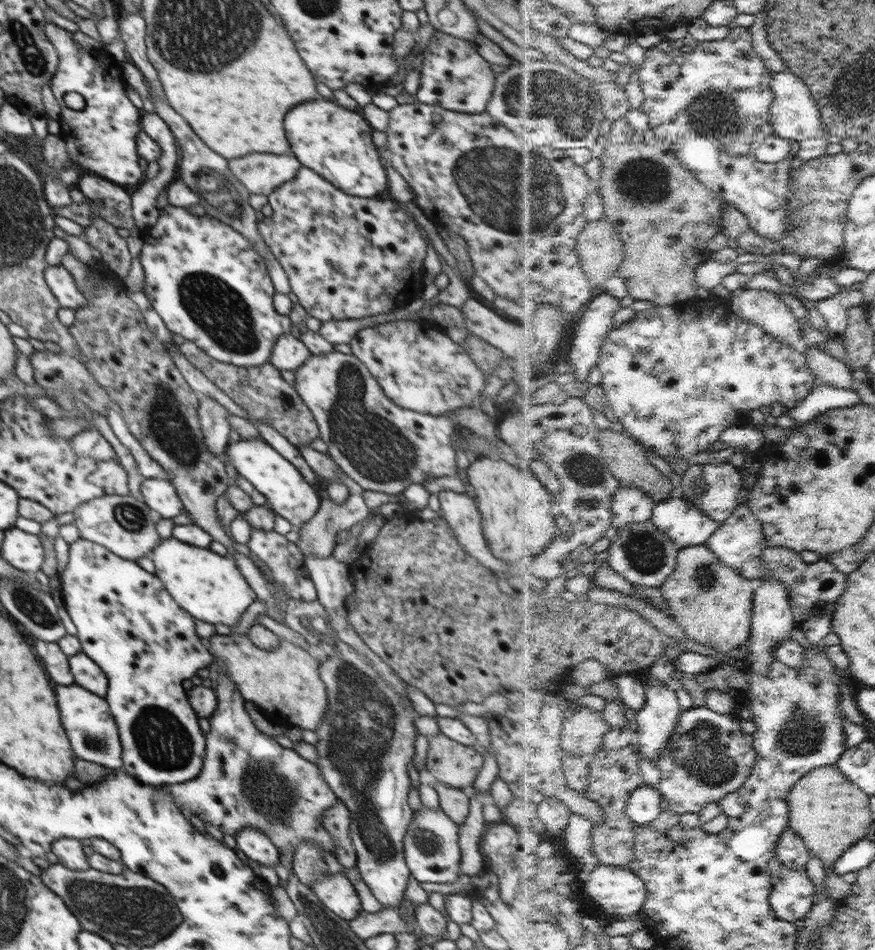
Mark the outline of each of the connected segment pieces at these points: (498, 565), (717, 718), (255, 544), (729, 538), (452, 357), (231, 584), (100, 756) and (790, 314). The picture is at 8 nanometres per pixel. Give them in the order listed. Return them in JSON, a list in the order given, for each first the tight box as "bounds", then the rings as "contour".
[{"bounds":[438,489,511,575],"contour":[[[444,489],[438,498],[440,515],[453,530],[457,548],[464,549],[473,561],[479,561],[489,570],[492,568],[494,572],[500,572],[500,575],[511,571],[509,565],[494,557],[488,548],[483,535],[482,517],[472,497]]]},{"bounds":[655,673,759,816],"contour":[[[686,673],[681,686],[692,696],[695,706],[683,713],[679,728],[673,734],[669,747],[655,765],[662,773],[659,789],[669,802],[671,810],[680,816],[688,813],[699,814],[704,810],[704,806],[711,802],[722,804],[730,794],[742,790],[747,785],[759,762],[755,735],[742,730],[742,718],[738,714],[720,714],[707,705],[709,690],[697,679],[697,674]]]},{"bounds":[247,526,317,601],"contour":[[[252,526],[251,528],[251,537],[247,545],[251,552],[272,571],[273,580],[283,586],[288,598],[305,601],[317,600],[315,584],[310,580],[304,564],[306,556],[299,547],[295,543],[288,541],[284,535],[281,536],[275,531],[258,530]]]},{"bounds":[708,503,772,582],"contour":[[[742,503],[736,512],[720,527],[720,530],[708,542],[708,546],[730,566],[736,567],[740,574],[754,582],[761,581],[766,575],[768,565],[764,562],[763,554],[772,546],[766,536],[762,521],[755,515],[749,504]]]},{"bounds":[349,318,492,416],"contour":[[[405,318],[400,322],[388,322],[361,329],[349,342],[352,355],[368,368],[370,374],[380,383],[388,398],[402,408],[420,414],[440,416],[458,408],[475,404],[482,398],[484,388],[492,380],[480,368],[476,368],[472,358],[458,343],[453,342],[438,330],[434,330],[438,336],[430,336],[426,324],[427,322],[424,320],[413,322]]]},{"bounds":[152,538,257,631],"contour":[[[177,538],[162,539],[152,549],[155,576],[164,583],[172,598],[195,619],[210,624],[226,624],[232,631],[244,611],[257,599],[256,593],[242,576],[234,559],[229,559],[209,548],[200,548]]]},{"bounds":[54,684,123,769],"contour":[[[54,684],[54,686],[56,686],[56,700],[60,706],[60,718],[72,742],[75,756],[104,766],[106,769],[122,768],[123,748],[115,718],[110,714],[110,707],[105,698],[76,684],[70,686]]]},{"bounds":[730,289,804,348],"contour":[[[744,289],[743,291],[734,291],[734,296],[730,298],[732,310],[746,318],[749,323],[758,324],[762,326],[768,334],[774,335],[779,338],[782,342],[790,343],[790,346],[794,348],[802,347],[801,343],[804,340],[804,328],[800,320],[796,318],[794,310],[786,304],[786,300],[776,294],[776,292],[770,292],[770,290],[756,290],[756,289]]]}]

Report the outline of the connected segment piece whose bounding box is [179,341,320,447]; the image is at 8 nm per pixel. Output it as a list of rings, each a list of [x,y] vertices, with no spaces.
[[[192,341],[182,342],[180,353],[186,357],[198,371],[206,375],[226,396],[229,396],[251,419],[250,422],[260,421],[274,428],[290,443],[300,446],[310,446],[310,443],[320,437],[319,427],[311,410],[303,403],[294,386],[284,381],[280,372],[265,363],[261,366],[238,367],[214,361]]]

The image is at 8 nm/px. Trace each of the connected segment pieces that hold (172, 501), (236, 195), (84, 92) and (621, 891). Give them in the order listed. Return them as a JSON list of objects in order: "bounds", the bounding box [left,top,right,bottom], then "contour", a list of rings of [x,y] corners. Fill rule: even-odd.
[{"bounds":[140,478,185,518],"contour":[[[144,478],[140,492],[142,500],[162,518],[174,518],[185,512],[174,485],[169,480],[160,478]]]},{"bounds":[150,98,291,295],"contour":[[[150,98],[154,104],[155,113],[170,126],[174,138],[178,140],[180,146],[180,159],[178,162],[177,179],[184,182],[186,186],[192,189],[199,196],[199,204],[201,204],[206,211],[208,217],[218,219],[219,221],[231,226],[234,230],[243,234],[252,244],[253,247],[260,253],[261,257],[267,264],[271,282],[274,286],[275,292],[288,295],[291,293],[289,278],[285,273],[282,265],[273,256],[268,245],[264,242],[262,235],[258,230],[258,221],[256,219],[256,210],[250,205],[248,201],[250,192],[238,180],[238,177],[229,170],[228,160],[222,158],[220,154],[216,154],[214,150],[210,150],[194,132],[192,128],[184,122],[184,118],[180,114],[176,114],[166,100],[160,98]]]},{"bounds":[45,21,144,190],"contour":[[[48,21],[45,26],[48,40],[55,46],[59,65],[50,80],[50,90],[60,105],[61,133],[64,138],[69,163],[77,164],[85,173],[104,177],[117,185],[133,190],[144,180],[137,153],[136,134],[142,131],[142,110],[126,95],[127,84],[123,67],[104,50],[88,51],[74,41],[73,33]],[[76,92],[85,100],[81,110],[73,110],[64,103],[66,93]]]},{"bounds":[586,865,649,918],"contour":[[[614,865],[594,868],[586,891],[604,911],[619,918],[640,914],[649,895],[647,882],[636,871]]]}]

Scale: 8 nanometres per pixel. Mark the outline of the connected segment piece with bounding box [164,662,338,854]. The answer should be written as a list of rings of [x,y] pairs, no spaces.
[[[222,663],[218,665],[217,707],[209,716],[210,731],[205,735],[206,754],[201,774],[194,780],[182,784],[164,785],[164,791],[170,793],[176,799],[178,809],[189,817],[194,813],[203,822],[210,822],[224,835],[236,837],[246,827],[252,827],[262,831],[270,839],[270,843],[282,853],[294,854],[300,847],[300,843],[306,839],[314,841],[320,849],[335,854],[336,844],[334,838],[324,828],[322,813],[332,809],[338,802],[332,790],[322,780],[320,770],[315,764],[308,762],[294,749],[282,747],[273,737],[262,733],[250,719],[250,715],[244,707],[245,699],[237,689],[236,683],[225,673]]]

